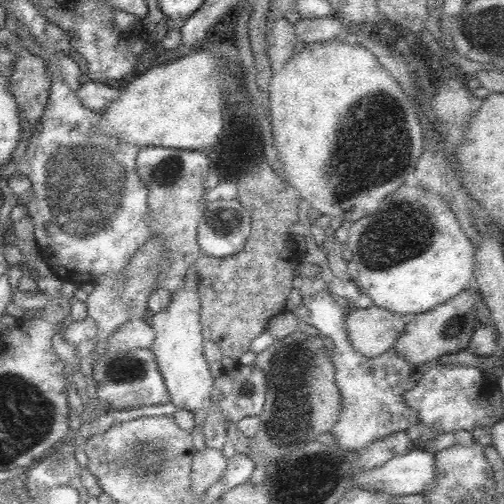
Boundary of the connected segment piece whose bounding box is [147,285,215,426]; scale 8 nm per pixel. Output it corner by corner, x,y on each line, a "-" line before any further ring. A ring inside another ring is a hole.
182,285
177,293
174,293
172,304
164,310
164,312
158,312
147,316
150,327
154,330
155,338
152,347
150,348
164,383
166,384
167,392
170,396
170,402
172,402
176,408
184,408
192,412
196,426
203,426
204,418
210,410
211,392
214,388
215,380
212,378
212,372
208,362
204,358
203,340
201,324
201,301
197,289
188,289

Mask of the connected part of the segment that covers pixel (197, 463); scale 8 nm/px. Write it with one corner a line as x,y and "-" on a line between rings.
207,448
196,452
192,464
192,488
195,494
203,494
226,470
227,458
223,452

